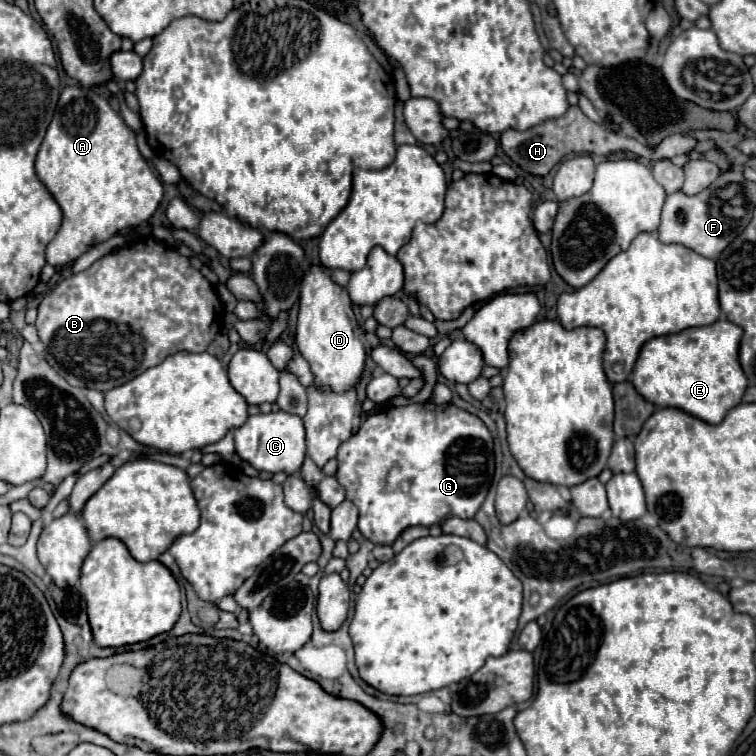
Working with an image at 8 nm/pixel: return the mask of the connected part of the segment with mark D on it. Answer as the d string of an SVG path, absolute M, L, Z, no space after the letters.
M311 264L303 276L303 292L299 300L301 302L295 344L299 354L311 364L315 384L331 388L335 392L351 388L363 372L365 348L361 342L361 330L355 320L355 312L347 290L333 282L325 266Z

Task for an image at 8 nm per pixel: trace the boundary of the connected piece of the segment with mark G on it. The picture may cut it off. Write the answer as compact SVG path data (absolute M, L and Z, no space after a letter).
M411 404L371 414L357 434L339 446L337 480L359 508L359 530L373 544L393 544L409 526L441 524L447 516L473 518L493 480L493 438L485 424L453 404Z

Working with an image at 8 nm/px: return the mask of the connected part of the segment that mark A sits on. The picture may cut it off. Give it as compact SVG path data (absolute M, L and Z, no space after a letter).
M67 86L39 148L35 170L63 210L63 224L47 244L47 262L65 266L123 228L147 222L163 198L163 184L141 156L133 130L97 92Z

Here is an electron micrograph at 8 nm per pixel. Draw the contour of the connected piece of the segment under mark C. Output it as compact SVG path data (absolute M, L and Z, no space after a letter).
M283 410L249 416L243 426L235 428L235 452L257 470L265 470L271 474L277 474L277 472L295 474L301 470L307 454L305 432L307 430L305 430L303 418L287 414Z

